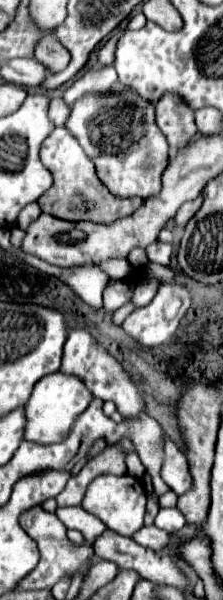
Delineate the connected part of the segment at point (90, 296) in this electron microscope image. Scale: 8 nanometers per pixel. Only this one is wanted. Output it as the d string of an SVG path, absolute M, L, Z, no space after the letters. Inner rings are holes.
M23 255L31 265L35 265L37 269L61 279L65 285L69 285L87 305L99 309L101 307L101 295L103 289L109 283L109 275L99 267L99 265L77 265L77 267L69 267L69 269L61 269L55 265L49 265L37 257L31 255Z

